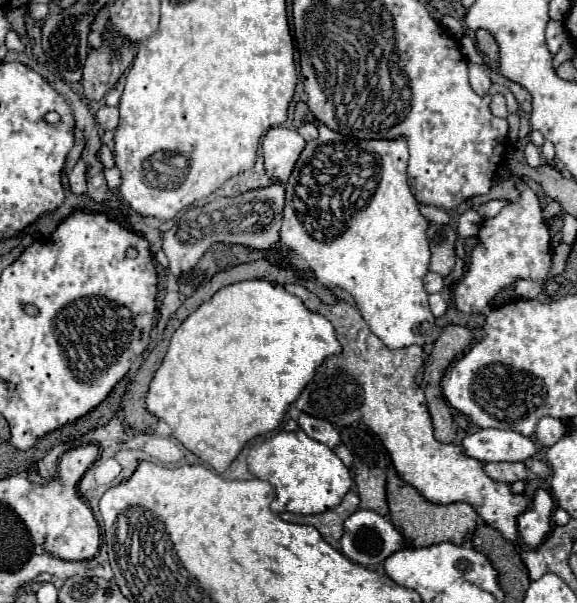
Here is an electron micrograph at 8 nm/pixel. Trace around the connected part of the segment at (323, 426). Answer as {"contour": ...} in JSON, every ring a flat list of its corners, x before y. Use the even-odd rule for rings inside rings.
{"contour":[[301,413,299,419,297,419,299,427,311,435,311,439,315,441,321,441,321,443,327,443,327,447,335,447,341,439,339,439,339,431,325,419,317,419,317,417,311,417,307,413]]}

